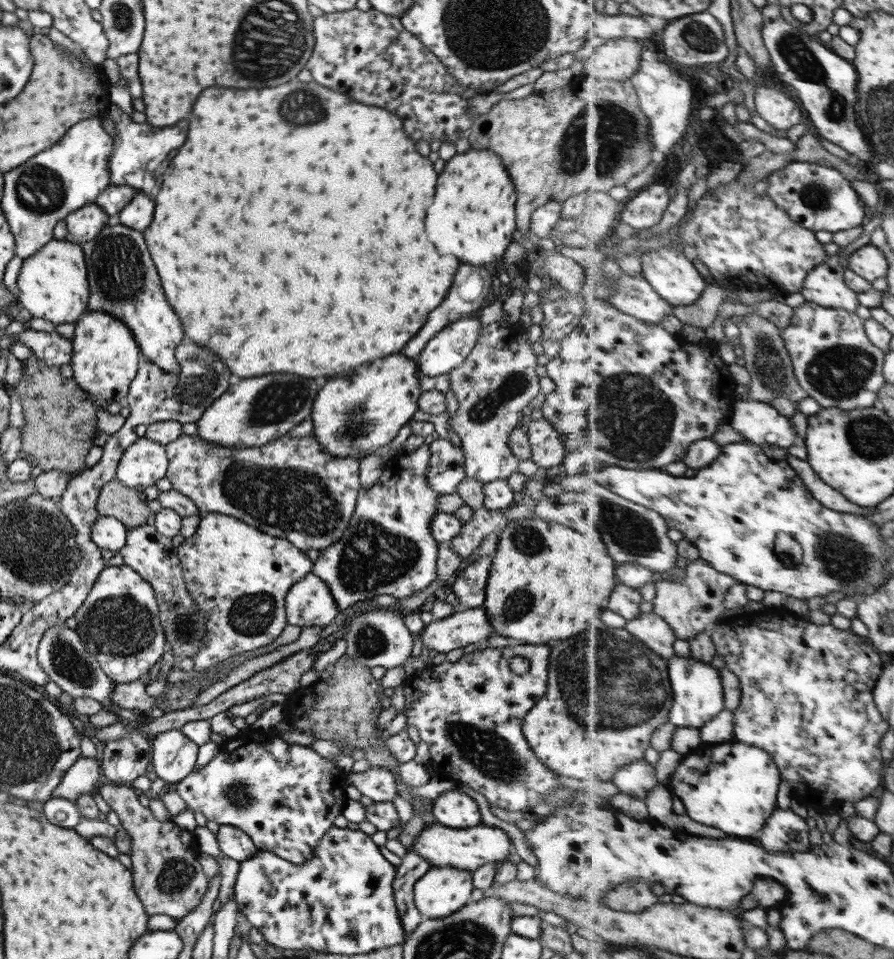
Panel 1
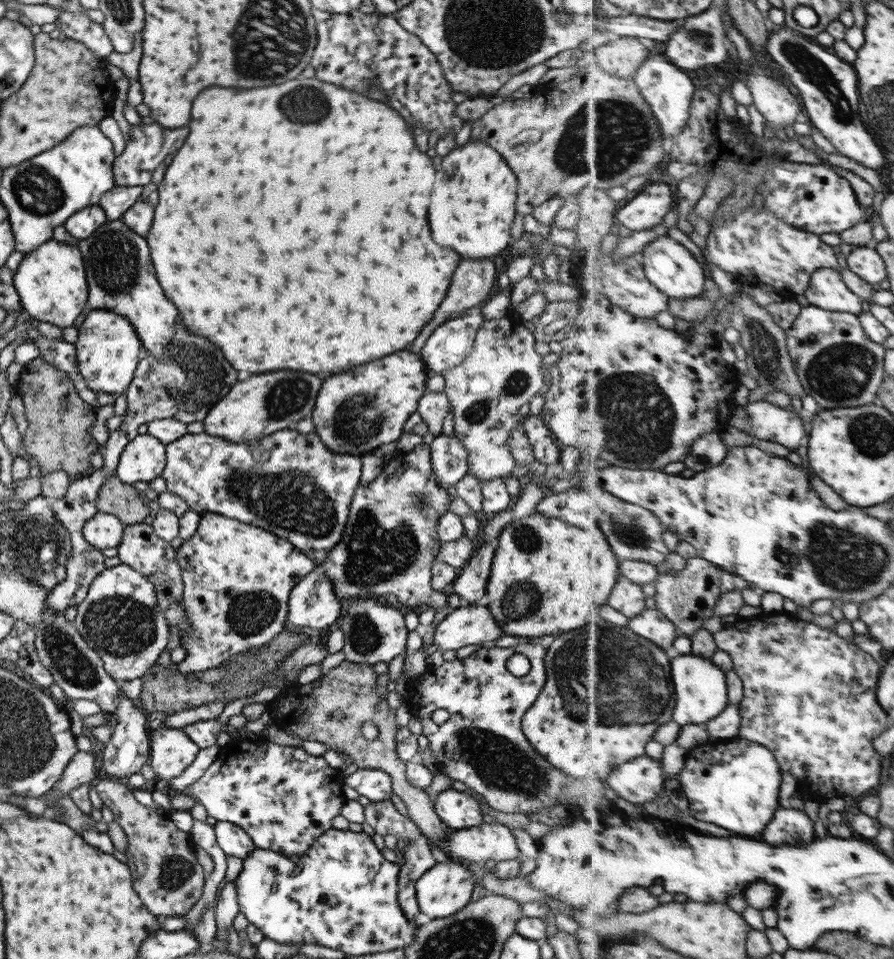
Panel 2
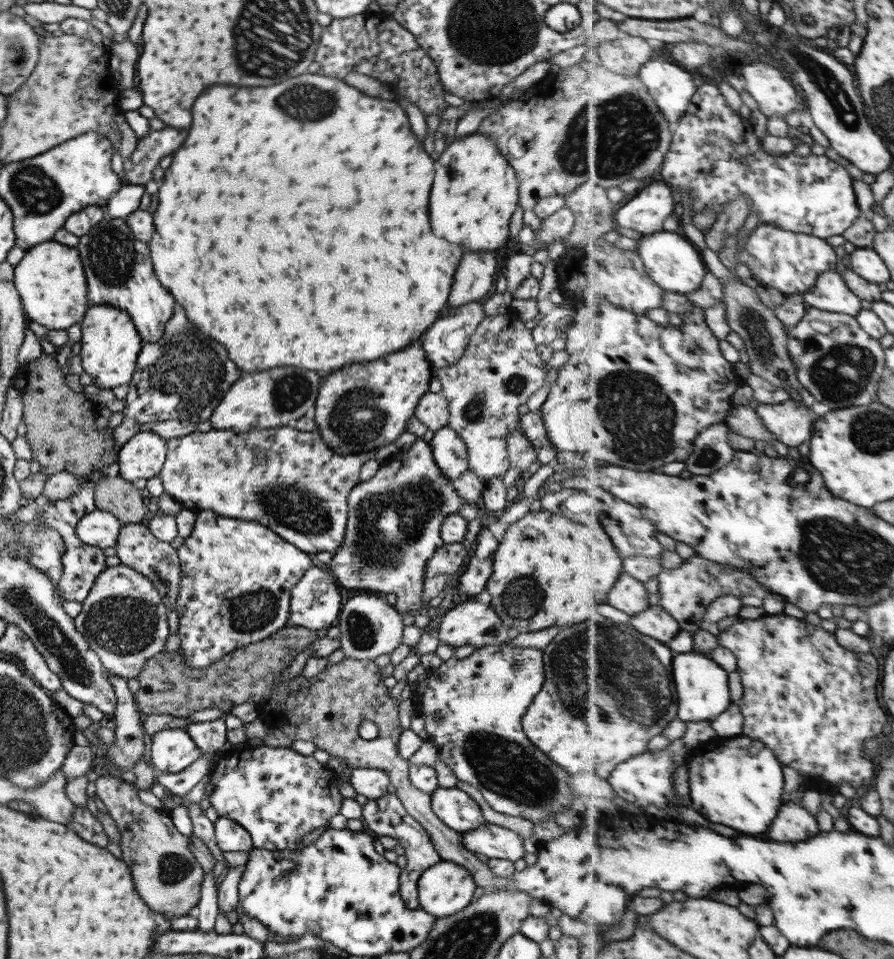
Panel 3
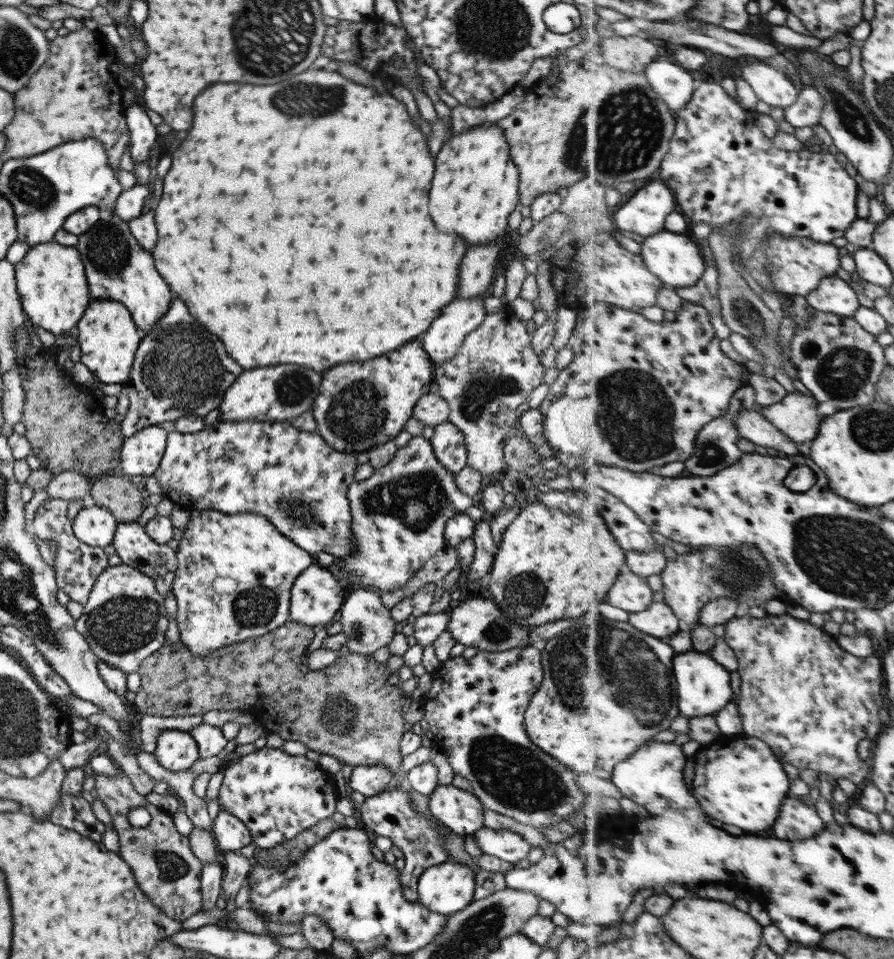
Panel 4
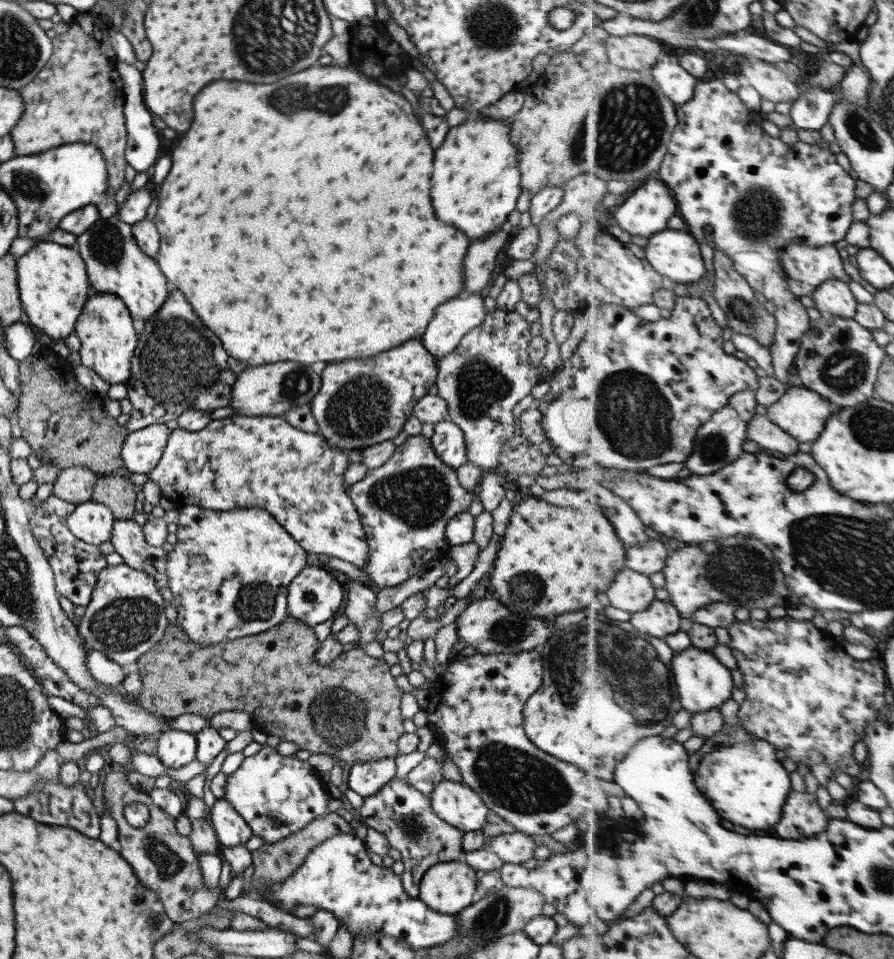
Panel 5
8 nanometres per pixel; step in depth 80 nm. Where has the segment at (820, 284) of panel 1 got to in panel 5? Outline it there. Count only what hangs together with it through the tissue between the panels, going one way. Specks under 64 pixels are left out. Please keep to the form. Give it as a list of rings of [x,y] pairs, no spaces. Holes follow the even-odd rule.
[[[827,280],[813,292],[815,308],[821,314],[831,313],[833,316],[854,319],[858,314],[859,302],[855,300],[849,284],[843,280]]]

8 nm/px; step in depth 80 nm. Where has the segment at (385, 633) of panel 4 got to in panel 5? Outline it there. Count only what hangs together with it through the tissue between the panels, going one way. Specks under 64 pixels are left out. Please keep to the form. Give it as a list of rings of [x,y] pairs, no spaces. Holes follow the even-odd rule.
[[[345,577],[341,579],[347,586],[347,600],[341,606],[340,612],[347,617],[348,623],[357,632],[357,641],[353,643],[353,646],[359,647],[358,645],[375,641],[379,634],[381,616],[374,612],[376,594],[359,582]]]

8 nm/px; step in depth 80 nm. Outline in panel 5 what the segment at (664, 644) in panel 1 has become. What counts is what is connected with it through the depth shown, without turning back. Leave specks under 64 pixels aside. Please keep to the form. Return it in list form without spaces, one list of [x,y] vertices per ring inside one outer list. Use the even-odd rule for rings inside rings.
[[[655,599],[651,606],[643,612],[632,613],[627,618],[641,634],[659,639],[676,634],[681,628],[681,613],[668,600]]]

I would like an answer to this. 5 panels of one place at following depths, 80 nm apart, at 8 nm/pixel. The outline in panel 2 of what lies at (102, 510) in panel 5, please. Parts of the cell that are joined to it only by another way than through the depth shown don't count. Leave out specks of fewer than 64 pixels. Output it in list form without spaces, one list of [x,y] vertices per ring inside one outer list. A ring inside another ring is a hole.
[[[97,511],[89,521],[83,524],[81,536],[87,544],[105,550],[105,548],[116,548],[121,542],[124,526],[111,514],[104,514]]]

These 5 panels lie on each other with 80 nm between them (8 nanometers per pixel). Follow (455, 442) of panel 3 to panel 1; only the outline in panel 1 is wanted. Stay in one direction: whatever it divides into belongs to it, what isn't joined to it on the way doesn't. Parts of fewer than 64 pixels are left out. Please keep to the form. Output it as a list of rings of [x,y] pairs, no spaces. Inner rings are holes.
[[[434,437],[428,449],[430,457],[425,478],[431,492],[435,492],[437,498],[455,493],[459,481],[465,477],[462,450],[440,437]]]

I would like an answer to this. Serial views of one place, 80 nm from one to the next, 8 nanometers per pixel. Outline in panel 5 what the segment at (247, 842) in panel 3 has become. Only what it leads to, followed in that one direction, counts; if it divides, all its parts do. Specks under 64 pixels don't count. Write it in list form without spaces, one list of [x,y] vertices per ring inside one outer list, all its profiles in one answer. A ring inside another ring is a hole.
[[[215,799],[207,821],[216,832],[217,844],[224,847],[243,845],[252,835],[247,823],[225,799]]]

